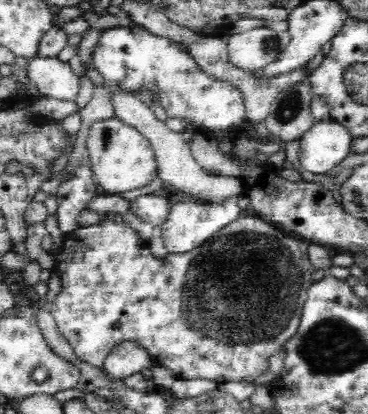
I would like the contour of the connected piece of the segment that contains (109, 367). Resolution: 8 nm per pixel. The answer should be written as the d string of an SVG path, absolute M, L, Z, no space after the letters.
M126 341L118 343L106 355L103 369L109 376L124 380L130 375L142 373L145 368L151 368L152 363L150 355L142 346Z

